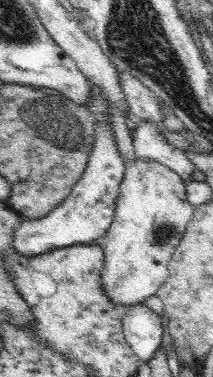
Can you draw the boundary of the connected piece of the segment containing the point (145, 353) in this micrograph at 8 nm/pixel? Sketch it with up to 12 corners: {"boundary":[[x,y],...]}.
{"boundary":[[134,307],[124,317],[124,333],[139,359],[160,350],[163,318]]}

